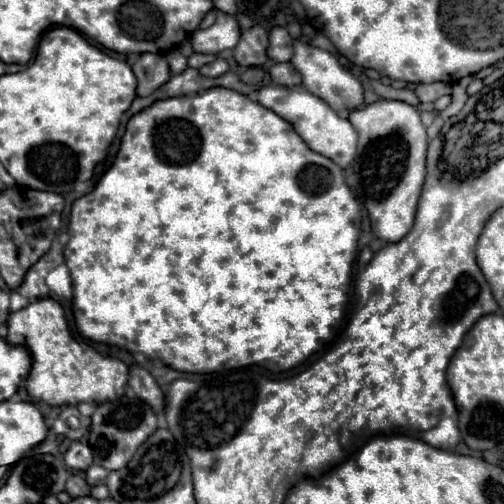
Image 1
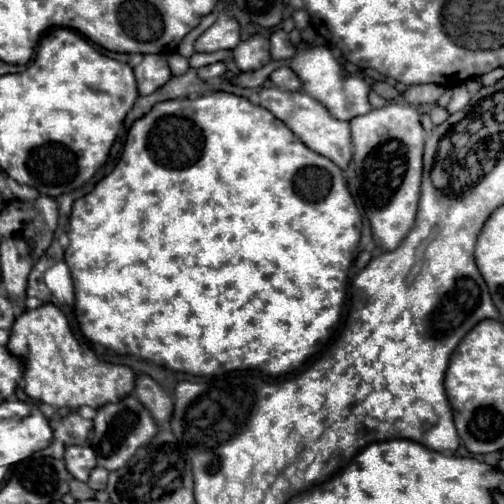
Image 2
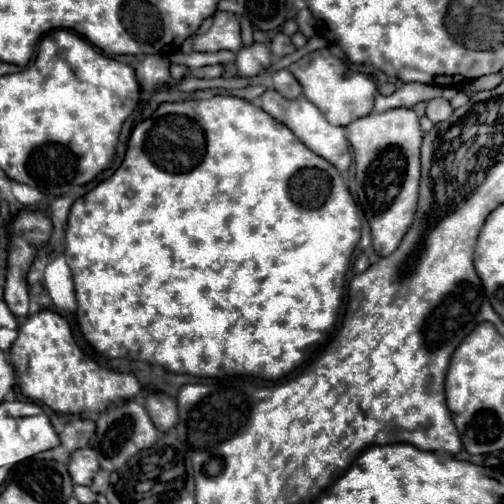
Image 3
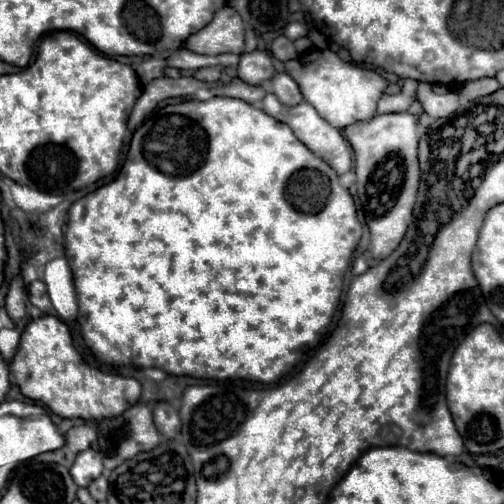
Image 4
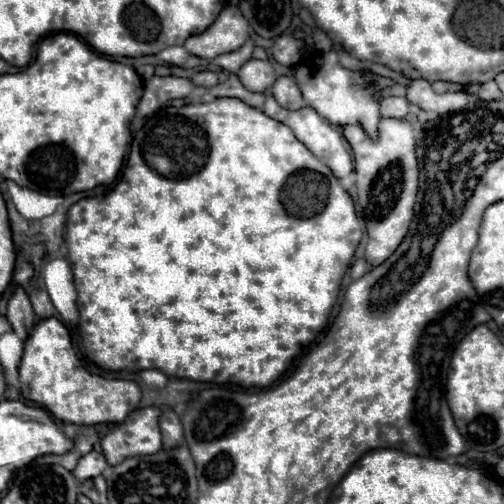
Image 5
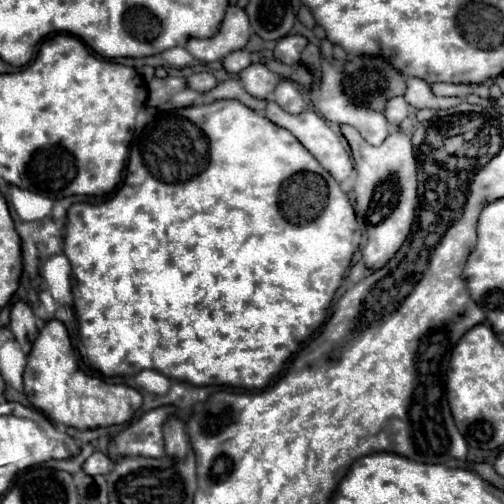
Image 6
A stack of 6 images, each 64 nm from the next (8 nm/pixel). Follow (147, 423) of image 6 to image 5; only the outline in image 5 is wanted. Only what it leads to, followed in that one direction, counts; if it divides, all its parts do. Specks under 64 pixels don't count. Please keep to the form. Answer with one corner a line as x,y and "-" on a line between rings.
160,408
134,410
122,424
108,430
102,438
102,450
110,466
120,464
130,456
144,456
160,452
162,434
158,426

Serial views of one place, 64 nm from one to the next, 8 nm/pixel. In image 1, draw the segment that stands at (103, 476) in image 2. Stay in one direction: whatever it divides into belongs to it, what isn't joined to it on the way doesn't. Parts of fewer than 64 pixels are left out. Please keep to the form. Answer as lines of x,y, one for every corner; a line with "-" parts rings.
90,466
88,472
86,472
86,482
88,482
90,486
98,486
98,484
104,484
104,482
106,482
106,476
108,476
108,470
106,470
106,468

